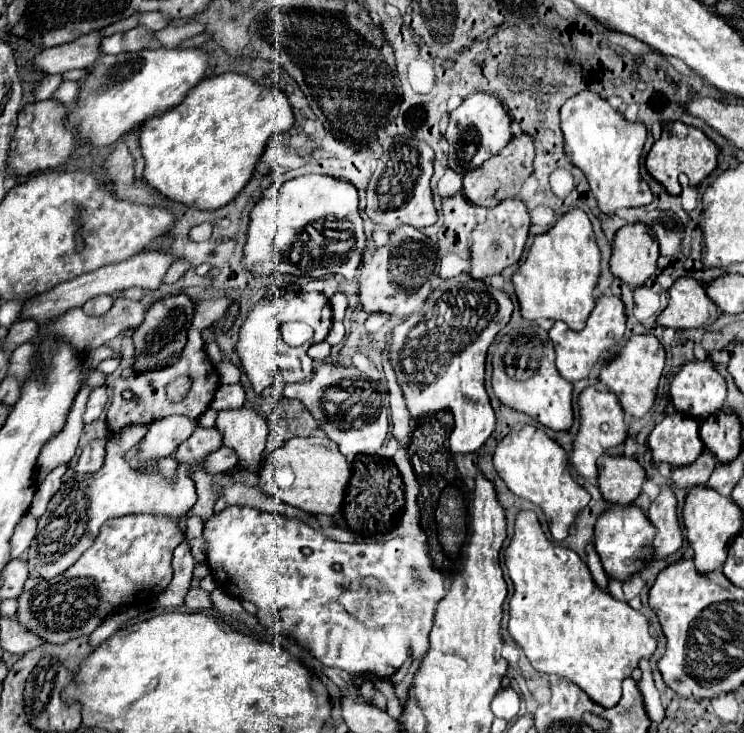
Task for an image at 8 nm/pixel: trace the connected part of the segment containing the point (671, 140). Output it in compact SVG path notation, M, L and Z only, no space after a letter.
M671 122L663 126L661 138L649 150L645 158L645 168L671 196L679 196L681 192L679 176L685 174L689 180L689 186L697 186L703 178L707 178L715 170L717 154L719 154L717 146L701 130L685 126L681 122Z

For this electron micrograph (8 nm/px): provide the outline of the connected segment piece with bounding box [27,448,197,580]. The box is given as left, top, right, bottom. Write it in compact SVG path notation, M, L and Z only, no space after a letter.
M107 448L105 464L95 474L75 474L63 482L57 494L51 498L45 514L39 520L37 536L27 550L29 574L37 580L51 580L63 574L77 558L93 544L103 522L125 514L157 514L173 520L181 520L195 504L197 494L193 478L189 478L189 466L177 468L177 482L167 484L157 472L143 472L129 468L123 454L111 454Z

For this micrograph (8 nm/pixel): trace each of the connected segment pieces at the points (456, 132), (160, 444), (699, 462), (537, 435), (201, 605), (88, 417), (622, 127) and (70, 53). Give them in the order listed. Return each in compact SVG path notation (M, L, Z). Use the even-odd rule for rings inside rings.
M477 92L473 96L469 96L467 100L463 100L463 104L451 114L445 138L449 142L449 150L447 150L449 168L455 172L461 172L461 174L475 170L487 158L501 152L505 144L509 144L511 120L509 120L507 108L497 100L497 96Z
M167 416L153 422L143 440L139 442L137 458L141 462L157 462L159 458L171 456L177 446L193 434L195 426L197 422L189 420L187 416Z
M705 450L693 464L673 468L671 480L677 488L685 488L685 490L693 486L703 486L709 480L709 474L715 470L715 466L717 466L717 458L709 450Z
M527 424L521 430L513 430L499 440L493 454L493 464L499 478L513 494L531 500L543 510L551 536L555 540L565 540L577 512L583 510L591 500L589 492L573 480L571 468L567 464L567 452L541 428Z
M193 588L189 594L187 594L187 602L185 602L191 610L209 610L213 608L213 602L209 598L209 592L203 592L199 588Z
M105 386L93 388L89 394L89 400L87 400L87 410L83 414L83 422L85 424L95 422L101 416L101 412L107 408L107 400L109 400L109 394L107 394Z
M585 90L563 104L561 130L565 138L565 154L583 170L601 212L615 214L619 208L645 206L653 200L649 184L645 184L639 174L639 156L647 138L647 130L641 122L627 122L607 104L607 100Z
M97 32L79 36L69 44L53 46L39 52L31 60L31 66L43 74L63 74L73 68L91 68L95 60L101 56L99 42L101 38Z

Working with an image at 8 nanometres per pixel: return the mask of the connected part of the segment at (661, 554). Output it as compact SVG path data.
M663 486L661 494L651 502L647 518L657 528L657 534L653 538L653 560L665 560L683 544L683 532L677 518L677 500L669 486Z

